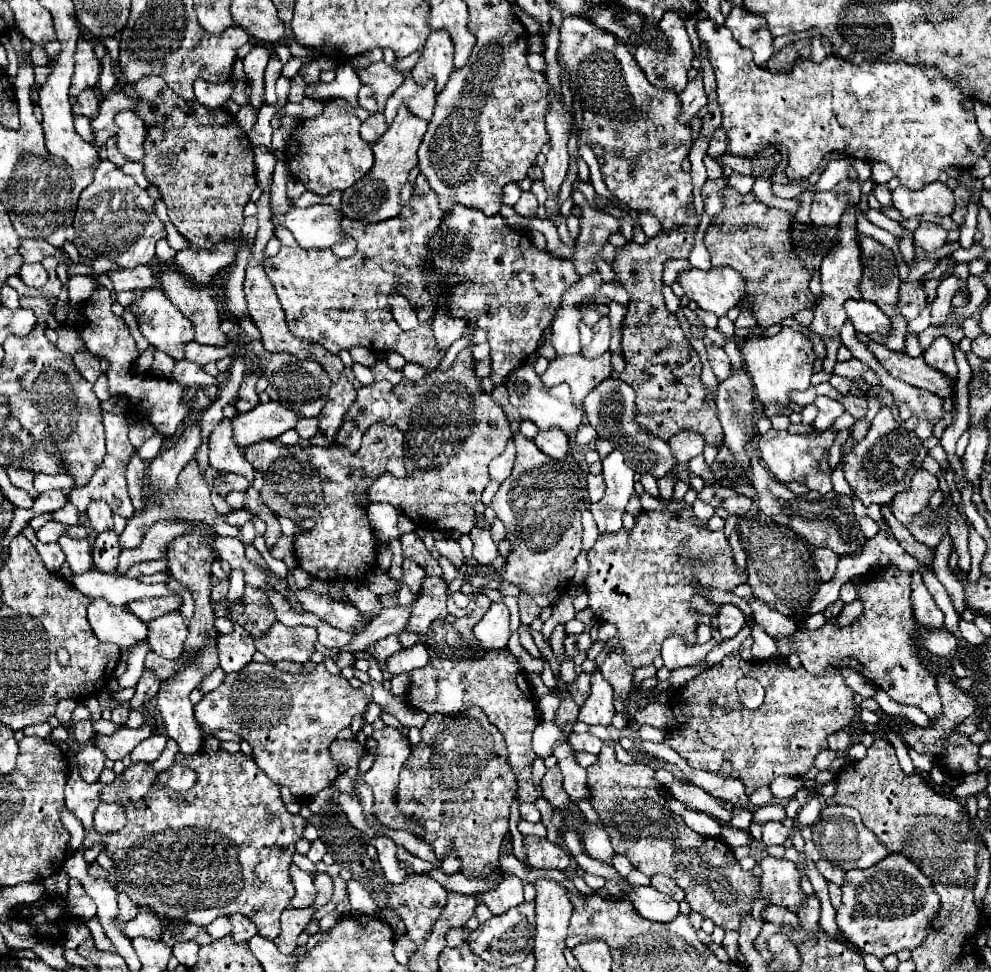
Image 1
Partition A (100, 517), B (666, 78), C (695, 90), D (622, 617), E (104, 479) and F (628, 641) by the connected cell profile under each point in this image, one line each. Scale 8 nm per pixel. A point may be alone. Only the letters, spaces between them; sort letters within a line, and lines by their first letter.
A
B
C
D F
E

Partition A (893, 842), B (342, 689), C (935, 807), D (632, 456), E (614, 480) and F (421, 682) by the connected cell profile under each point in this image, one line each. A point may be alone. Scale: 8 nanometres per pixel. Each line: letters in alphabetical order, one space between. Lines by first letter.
A C
B
D
E
F

